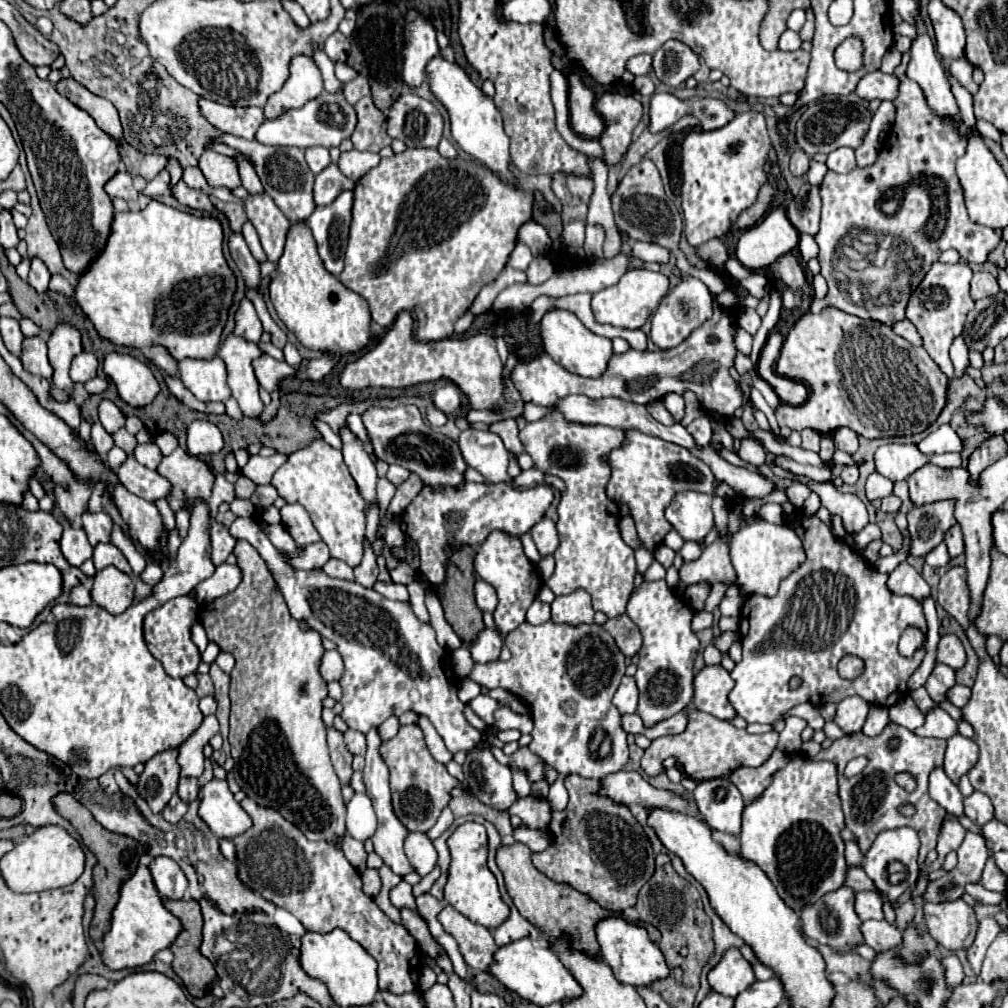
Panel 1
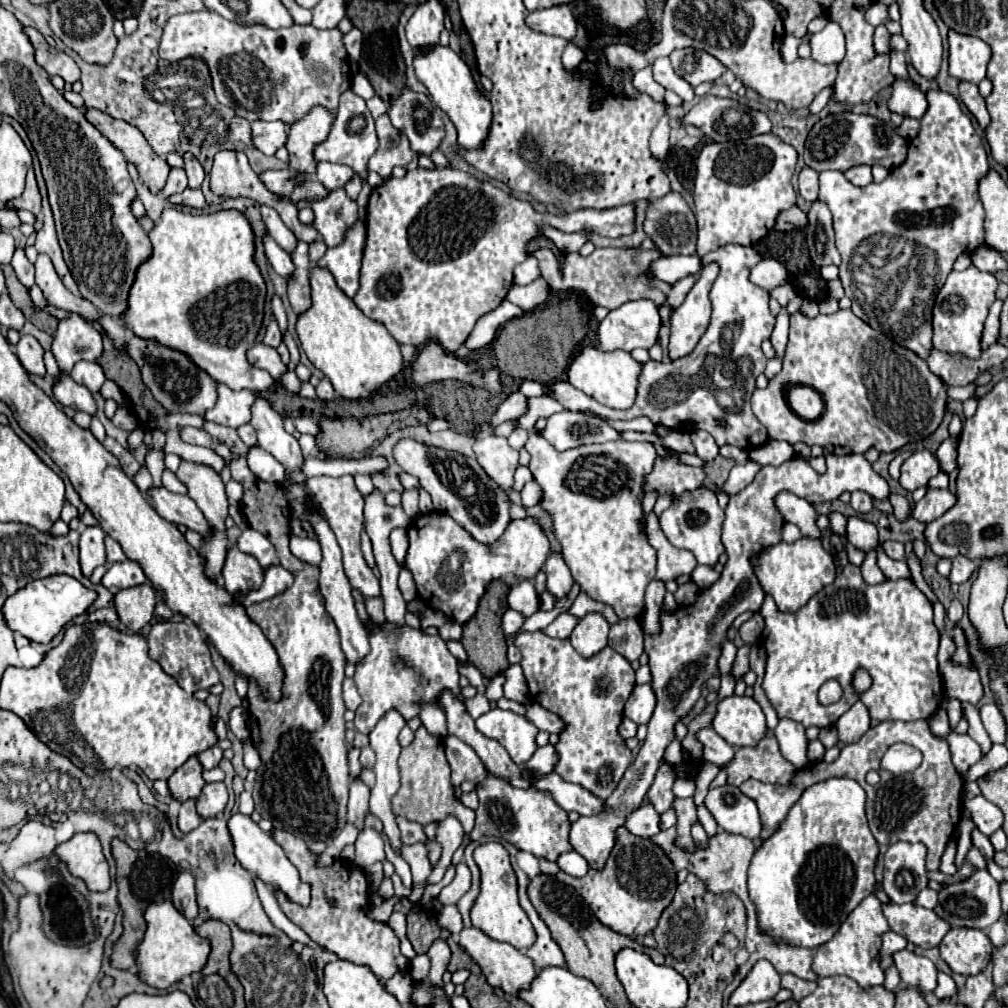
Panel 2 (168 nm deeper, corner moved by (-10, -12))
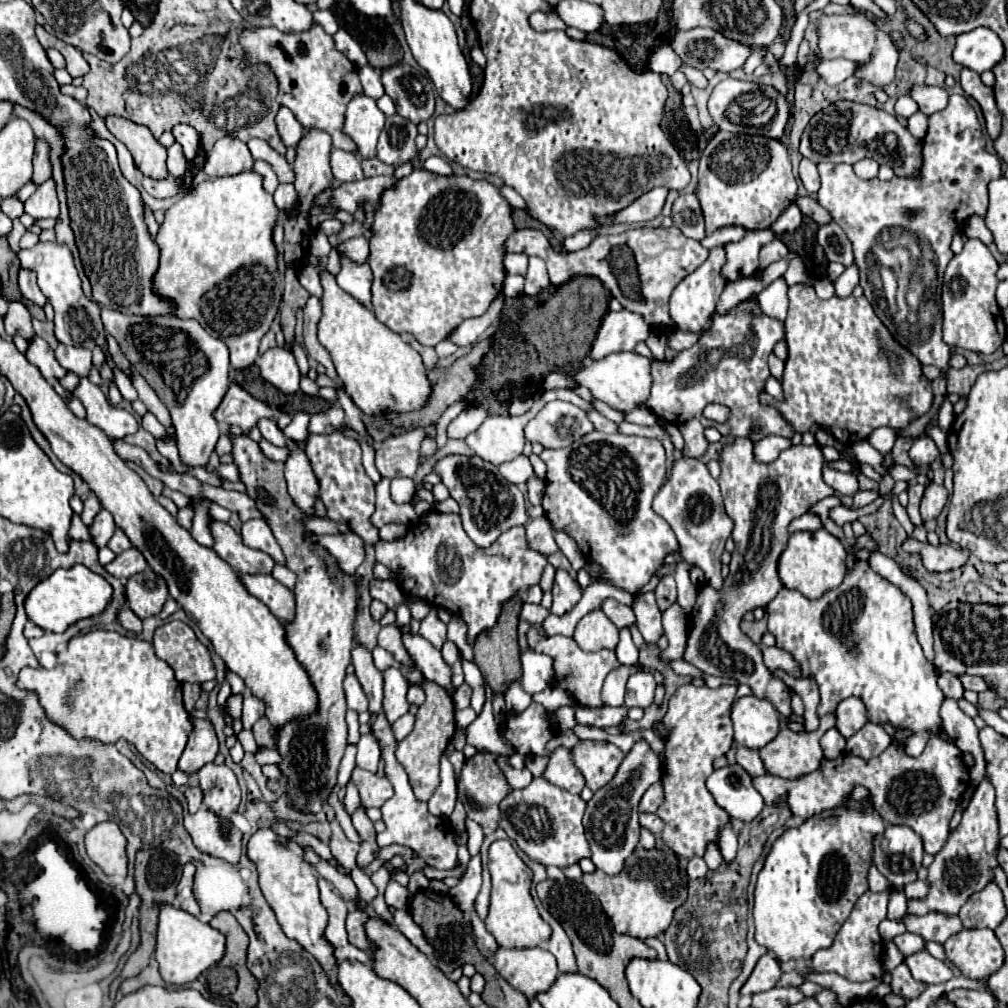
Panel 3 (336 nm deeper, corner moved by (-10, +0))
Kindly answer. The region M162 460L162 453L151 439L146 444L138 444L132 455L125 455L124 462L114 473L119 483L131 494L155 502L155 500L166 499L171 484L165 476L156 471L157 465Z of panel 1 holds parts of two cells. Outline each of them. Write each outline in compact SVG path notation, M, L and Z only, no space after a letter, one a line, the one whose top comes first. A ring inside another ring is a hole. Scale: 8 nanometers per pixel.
M154 439L146 442L146 444L138 444L132 456L135 456L139 463L143 463L146 468L151 470L156 470L157 465L162 460L161 450L154 442Z
M125 455L124 462L114 473L125 489L148 502L155 502L160 498L166 499L171 488L165 476L161 476L156 470L146 468L132 455Z

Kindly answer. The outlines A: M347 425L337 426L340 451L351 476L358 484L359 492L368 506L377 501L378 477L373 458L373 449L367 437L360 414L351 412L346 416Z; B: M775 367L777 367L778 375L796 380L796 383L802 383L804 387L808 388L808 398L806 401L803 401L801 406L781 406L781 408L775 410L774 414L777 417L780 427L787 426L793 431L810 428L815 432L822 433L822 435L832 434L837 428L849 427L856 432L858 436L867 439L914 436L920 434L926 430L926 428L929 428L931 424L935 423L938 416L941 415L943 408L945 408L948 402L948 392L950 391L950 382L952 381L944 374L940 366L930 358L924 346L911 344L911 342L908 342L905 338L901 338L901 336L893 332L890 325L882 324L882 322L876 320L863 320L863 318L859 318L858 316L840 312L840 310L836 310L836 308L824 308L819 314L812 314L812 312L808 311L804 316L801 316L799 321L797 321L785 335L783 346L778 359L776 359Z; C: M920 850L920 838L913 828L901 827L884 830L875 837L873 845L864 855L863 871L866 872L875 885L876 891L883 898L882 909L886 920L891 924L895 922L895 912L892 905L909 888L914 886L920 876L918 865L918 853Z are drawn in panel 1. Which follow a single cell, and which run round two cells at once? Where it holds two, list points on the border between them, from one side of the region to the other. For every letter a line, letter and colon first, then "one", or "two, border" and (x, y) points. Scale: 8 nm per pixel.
A: two, border (347, 424), (362, 441), (365, 450), (372, 456)
B: one
C: one

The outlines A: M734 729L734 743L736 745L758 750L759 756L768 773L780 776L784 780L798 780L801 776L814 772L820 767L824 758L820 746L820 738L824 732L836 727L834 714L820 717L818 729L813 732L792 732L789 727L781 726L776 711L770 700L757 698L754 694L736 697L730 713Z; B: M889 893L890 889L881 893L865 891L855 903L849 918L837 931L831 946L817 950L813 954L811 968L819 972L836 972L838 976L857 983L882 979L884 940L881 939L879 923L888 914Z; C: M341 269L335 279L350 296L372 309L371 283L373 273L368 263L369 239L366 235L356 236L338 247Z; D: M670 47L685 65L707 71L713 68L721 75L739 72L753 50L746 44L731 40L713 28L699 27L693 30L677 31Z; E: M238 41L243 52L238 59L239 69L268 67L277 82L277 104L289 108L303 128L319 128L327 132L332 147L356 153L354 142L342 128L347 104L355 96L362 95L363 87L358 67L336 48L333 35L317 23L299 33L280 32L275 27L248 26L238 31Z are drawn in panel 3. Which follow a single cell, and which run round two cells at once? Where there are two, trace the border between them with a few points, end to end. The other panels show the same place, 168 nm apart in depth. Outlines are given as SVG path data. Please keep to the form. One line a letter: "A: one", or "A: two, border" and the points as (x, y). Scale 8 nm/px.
A: two, border (781, 726), (772, 739), (757, 749)
B: one
C: two, border (339, 251), (342, 251), (348, 257), (358, 262), (367, 261)
D: one
E: one

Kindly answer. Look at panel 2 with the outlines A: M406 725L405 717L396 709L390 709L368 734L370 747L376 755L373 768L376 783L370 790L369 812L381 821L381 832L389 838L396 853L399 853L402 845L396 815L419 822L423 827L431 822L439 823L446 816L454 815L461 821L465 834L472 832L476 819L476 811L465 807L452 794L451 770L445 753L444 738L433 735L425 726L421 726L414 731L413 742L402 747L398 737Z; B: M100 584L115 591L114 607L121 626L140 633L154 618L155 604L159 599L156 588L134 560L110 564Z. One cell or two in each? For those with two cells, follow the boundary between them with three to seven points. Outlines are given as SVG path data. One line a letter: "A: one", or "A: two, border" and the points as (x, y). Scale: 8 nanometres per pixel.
A: two, border (402, 747), (397, 758), (399, 786), (390, 802), (391, 809), (396, 814)
B: two, border (147, 581), (131, 587), (114, 590)

